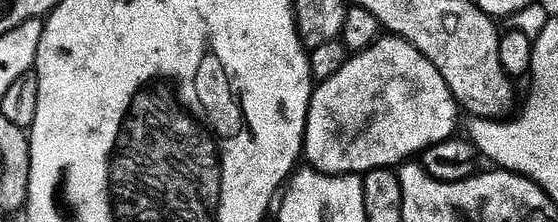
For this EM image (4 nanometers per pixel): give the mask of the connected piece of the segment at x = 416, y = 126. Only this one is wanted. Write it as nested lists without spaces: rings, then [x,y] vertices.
[[[387,34],[385,37],[379,37],[370,47],[362,50],[355,50],[353,54],[347,58],[343,67],[341,67],[335,75],[321,80],[315,86],[314,95],[310,99],[310,108],[308,109],[308,117],[306,118],[306,137],[304,140],[304,159],[307,159],[309,166],[315,171],[324,173],[325,175],[353,175],[355,173],[365,173],[367,171],[376,171],[379,167],[397,168],[403,161],[409,160],[412,153],[422,153],[423,144],[431,143],[445,135],[451,130],[453,122],[459,122],[460,112],[459,104],[456,102],[454,95],[448,89],[448,85],[444,81],[444,77],[440,77],[440,69],[436,69],[436,65],[432,65],[432,61],[428,61],[428,57],[424,57],[424,53],[420,53],[420,49],[416,49],[411,45],[408,39],[401,39],[395,34]]]

